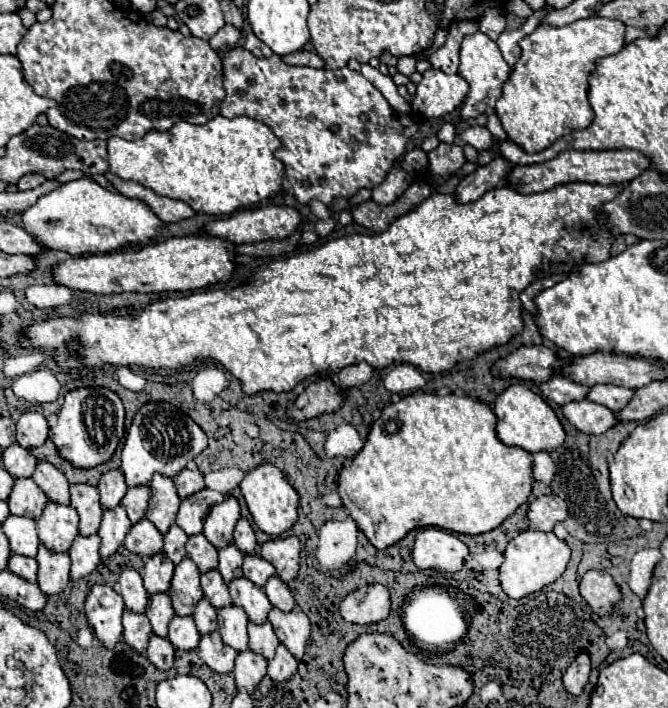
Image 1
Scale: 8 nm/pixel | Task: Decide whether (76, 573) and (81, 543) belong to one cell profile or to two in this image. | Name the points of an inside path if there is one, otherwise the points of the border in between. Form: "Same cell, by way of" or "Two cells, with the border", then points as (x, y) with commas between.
Same cell, by way of (82, 570)

